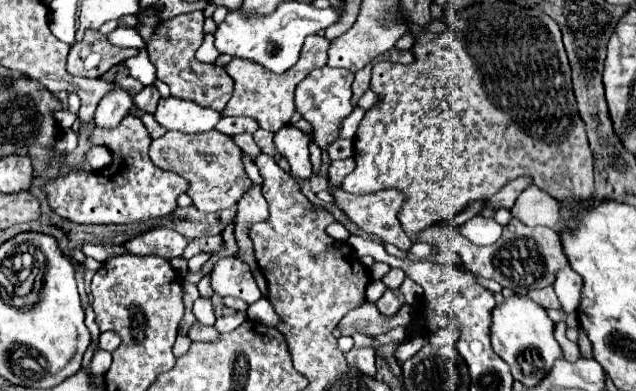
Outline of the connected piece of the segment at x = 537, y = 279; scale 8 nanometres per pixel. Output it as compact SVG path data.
M512 218L508 226L504 226L504 234L492 246L474 246L470 240L462 238L460 234L452 238L450 246L462 256L464 268L468 272L472 272L474 276L496 280L498 284L510 288L516 294L526 294L534 288L552 286L556 280L556 272L568 264L568 258L564 256L562 250L560 234L556 230L546 226L530 228L516 218Z

